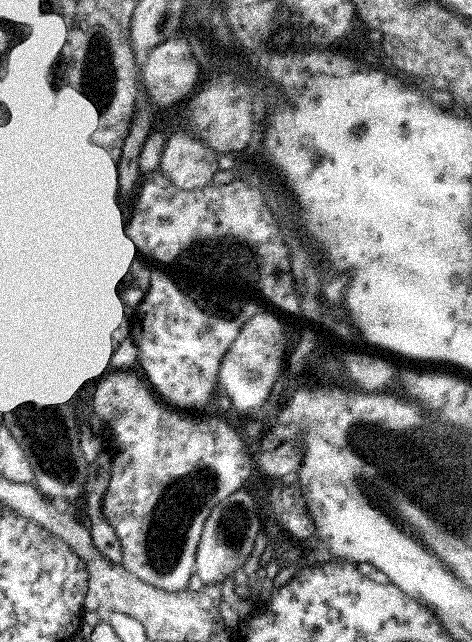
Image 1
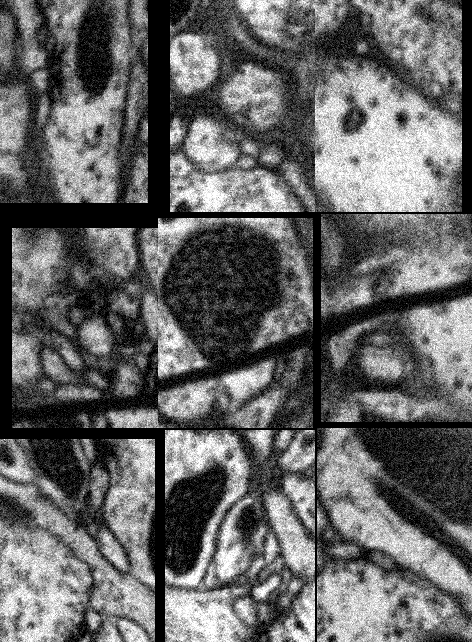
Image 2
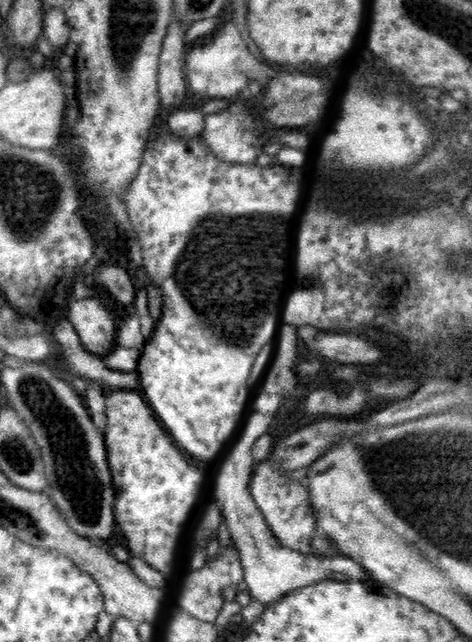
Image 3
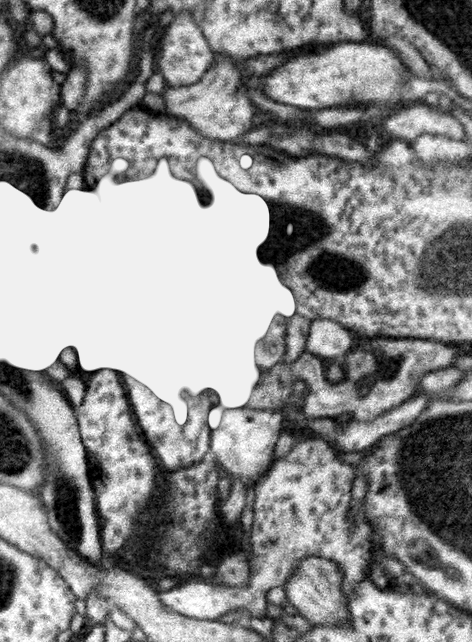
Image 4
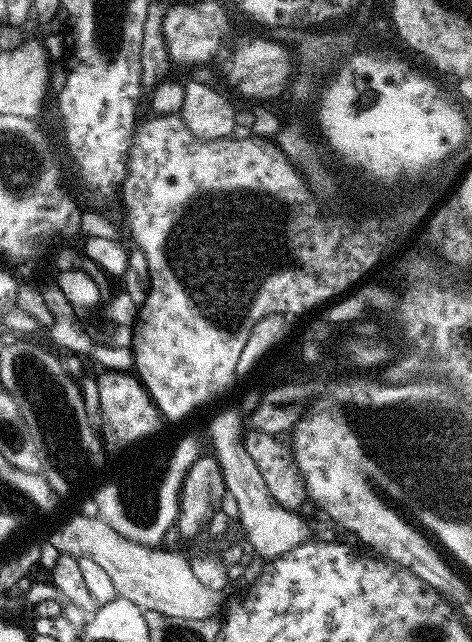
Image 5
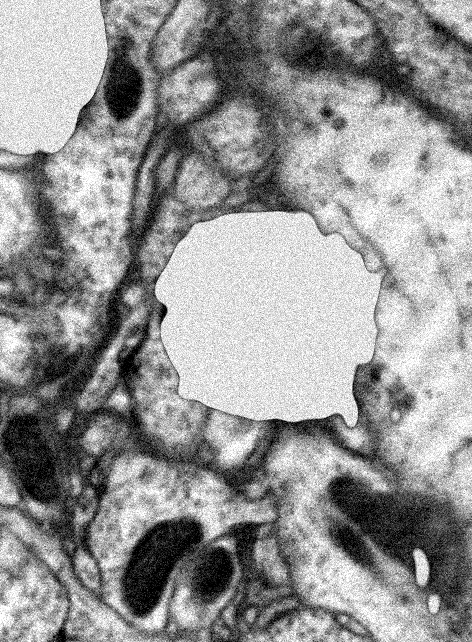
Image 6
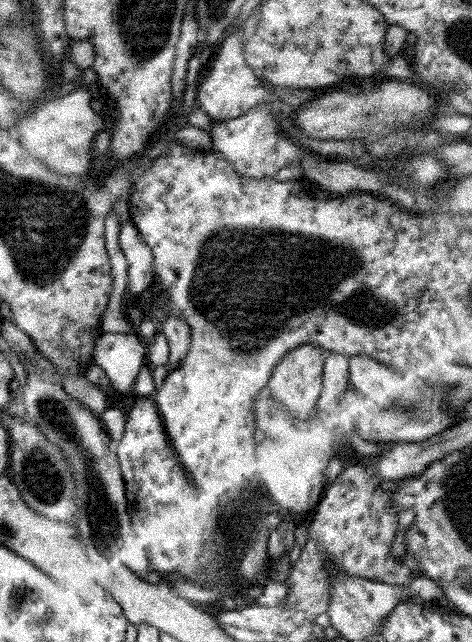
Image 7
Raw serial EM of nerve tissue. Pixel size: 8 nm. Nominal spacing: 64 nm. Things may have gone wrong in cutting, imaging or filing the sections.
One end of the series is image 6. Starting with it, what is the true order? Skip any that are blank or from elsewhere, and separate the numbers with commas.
6, 1, 2, 5, 3, 7, 4

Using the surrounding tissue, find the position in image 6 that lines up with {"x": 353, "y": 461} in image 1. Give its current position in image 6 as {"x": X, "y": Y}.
{"x": 339, "y": 515}

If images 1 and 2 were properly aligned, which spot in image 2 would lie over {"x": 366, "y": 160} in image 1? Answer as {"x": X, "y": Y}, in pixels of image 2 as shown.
{"x": 362, "y": 151}

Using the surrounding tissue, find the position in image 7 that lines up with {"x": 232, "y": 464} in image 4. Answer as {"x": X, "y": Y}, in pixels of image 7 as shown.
{"x": 284, "y": 488}

